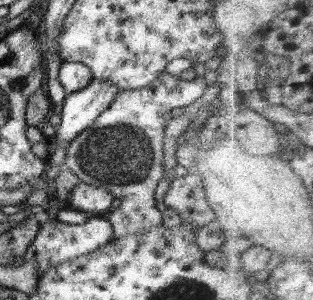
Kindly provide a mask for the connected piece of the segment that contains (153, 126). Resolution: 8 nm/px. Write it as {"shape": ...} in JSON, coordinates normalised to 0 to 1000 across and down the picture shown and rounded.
{"shape":[[[521,240],[476,290],[380,300],[348,357],[323,373],[291,427],[217,483],[204,553],[252,603],[342,633],[387,663],[374,697],[335,717],[361,753],[361,793],[482,767],[518,743],[518,707],[502,697],[495,627],[527,583],[524,430],[559,357],[607,360],[636,323],[684,320],[684,260],[629,253],[610,270]]]}

